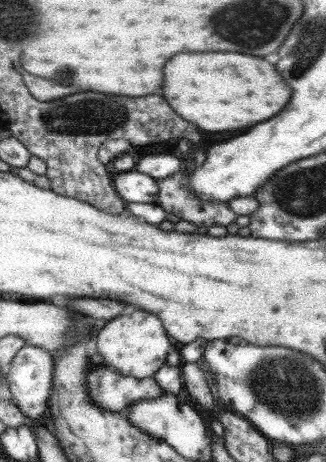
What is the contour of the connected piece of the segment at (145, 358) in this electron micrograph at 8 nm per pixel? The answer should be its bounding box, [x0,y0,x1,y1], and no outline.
[95,310,172,379]

